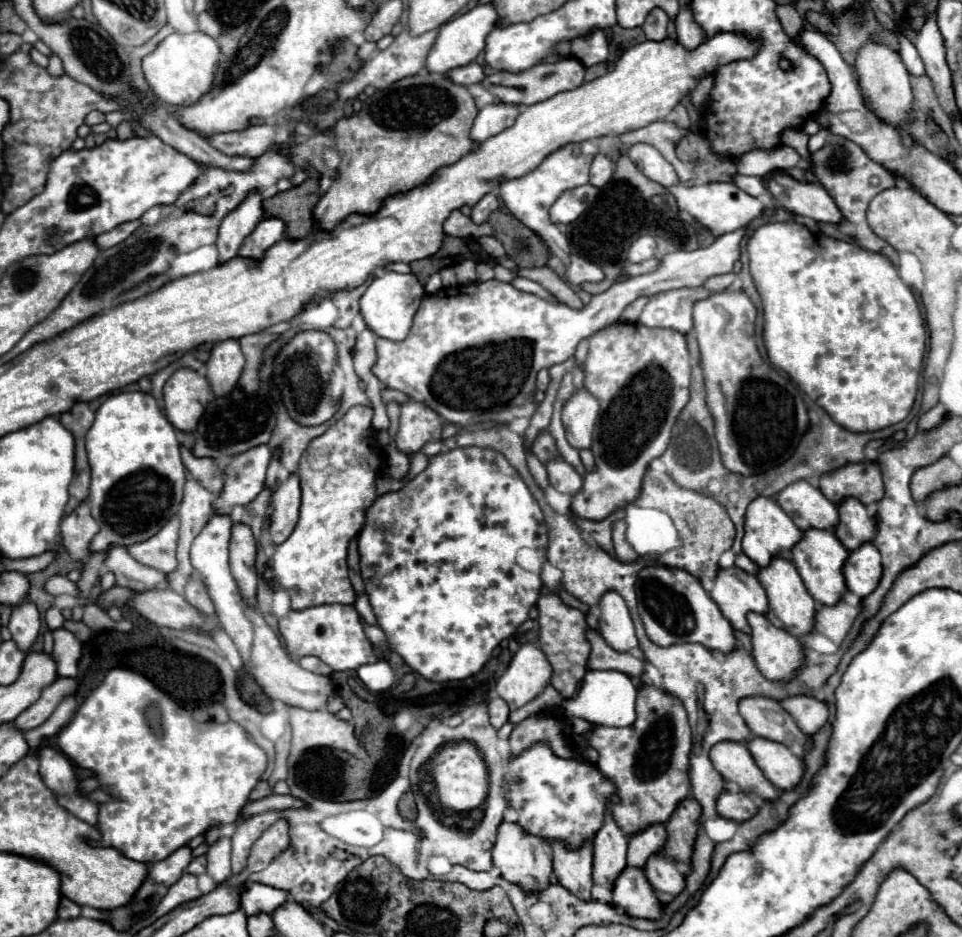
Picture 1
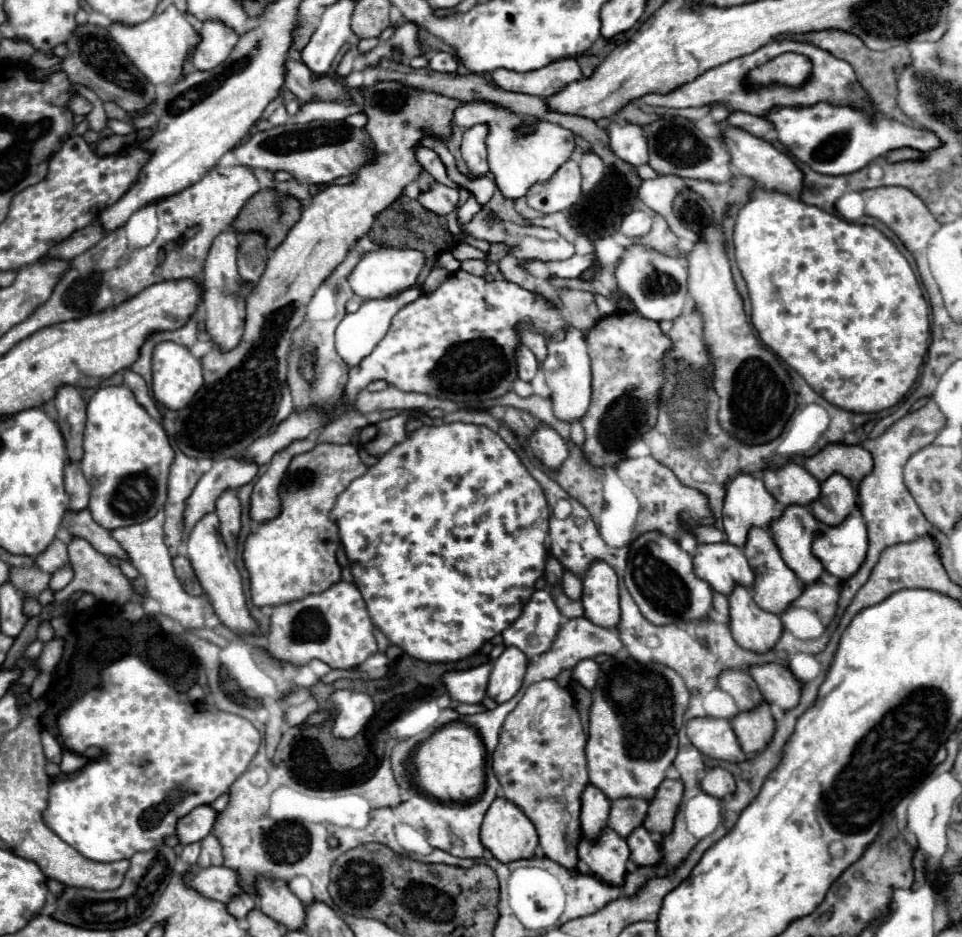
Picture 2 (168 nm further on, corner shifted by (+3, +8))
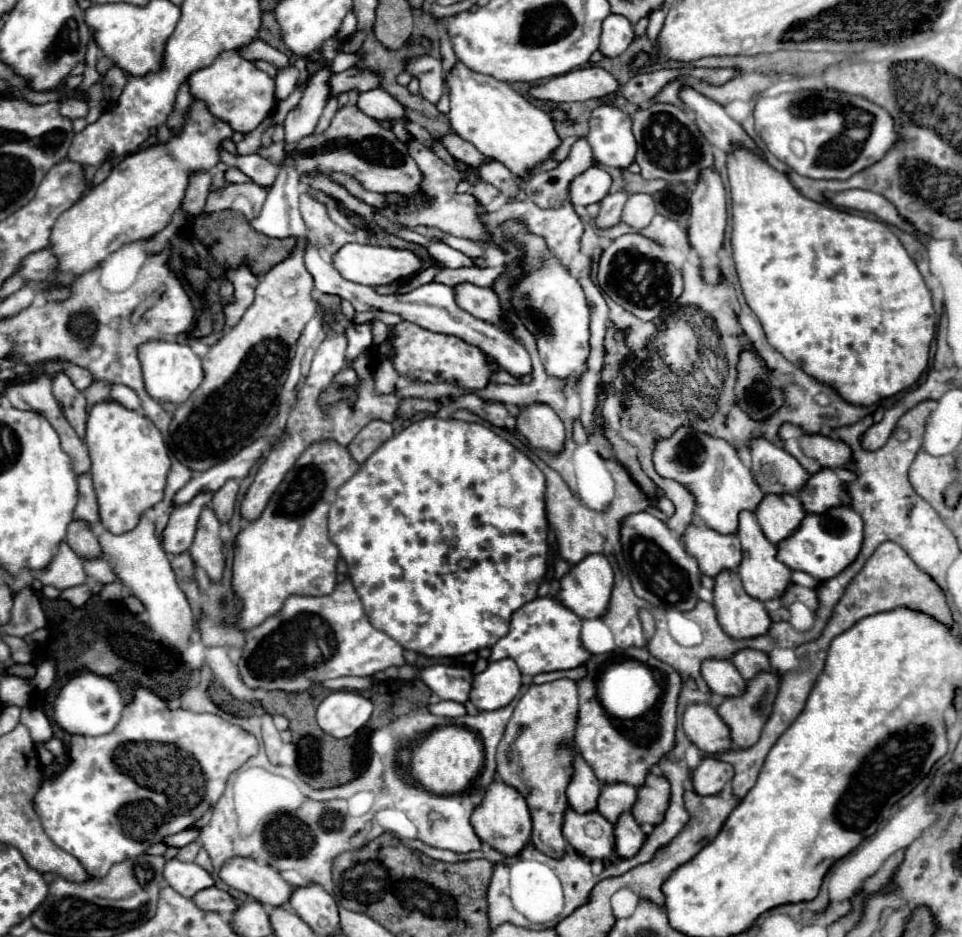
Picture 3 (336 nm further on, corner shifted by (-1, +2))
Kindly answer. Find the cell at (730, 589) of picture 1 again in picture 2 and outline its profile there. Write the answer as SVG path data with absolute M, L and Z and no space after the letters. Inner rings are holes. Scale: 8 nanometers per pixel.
M700 543L692 559L694 573L708 581L722 595L730 595L734 585L754 585L754 573L744 557L742 547L724 543Z

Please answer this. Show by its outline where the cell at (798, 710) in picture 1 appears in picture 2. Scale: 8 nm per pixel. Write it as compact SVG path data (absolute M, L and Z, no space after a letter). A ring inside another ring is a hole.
M778 663L752 665L748 669L748 673L756 681L756 685L766 701L778 705L784 711L798 705L800 681L786 667L782 667Z

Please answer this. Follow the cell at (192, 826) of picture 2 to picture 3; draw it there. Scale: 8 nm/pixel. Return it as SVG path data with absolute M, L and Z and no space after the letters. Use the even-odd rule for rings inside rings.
M188 827L184 831L180 831L178 835L170 835L170 839L164 839L166 845L172 845L172 847L184 847L192 841L196 841L200 835L200 829L198 827Z

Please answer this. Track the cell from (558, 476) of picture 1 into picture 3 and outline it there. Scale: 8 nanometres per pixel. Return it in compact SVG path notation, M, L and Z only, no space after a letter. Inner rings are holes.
M530 405L518 415L518 431L534 449L558 455L564 449L564 425L548 405Z

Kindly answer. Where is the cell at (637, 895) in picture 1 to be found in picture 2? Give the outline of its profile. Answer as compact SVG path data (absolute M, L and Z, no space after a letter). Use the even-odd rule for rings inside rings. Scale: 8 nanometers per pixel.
M610 827L602 829L602 837L598 837L598 841L590 841L582 833L582 841L578 843L578 857L586 861L592 873L604 879L606 883L612 883L612 885L624 883L630 851L626 841L618 837L614 829Z

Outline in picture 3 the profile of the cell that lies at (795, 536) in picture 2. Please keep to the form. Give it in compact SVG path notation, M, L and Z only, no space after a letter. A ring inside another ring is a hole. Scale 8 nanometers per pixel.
M766 495L754 515L768 541L778 545L798 531L806 511L798 495Z

